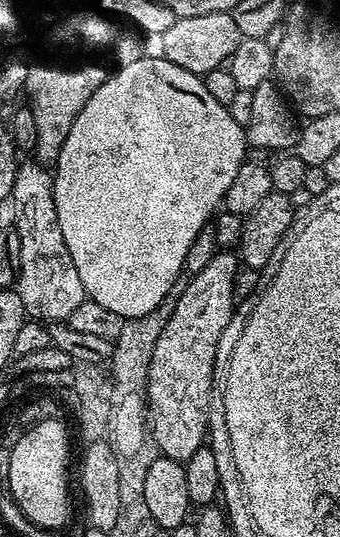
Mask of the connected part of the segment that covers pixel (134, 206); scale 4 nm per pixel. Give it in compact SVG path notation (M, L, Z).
M146 54L136 62L121 65L104 81L100 90L96 90L96 94L88 98L84 110L80 110L76 122L72 122L72 130L68 130L68 138L64 138L56 161L58 172L56 168L53 173L56 214L60 230L64 234L64 242L68 246L68 254L72 254L72 262L76 262L76 274L80 274L80 282L89 299L100 302L100 306L124 318L142 316L156 310L175 291L174 283L177 282L178 275L184 272L189 248L200 234L201 228L211 223L216 213L223 207L247 159L247 129L245 127L242 129L237 118L228 109L222 108L221 102L214 100L213 94L206 92L204 85L198 84L199 78L199 73L175 68L172 61L158 54L155 56Z

